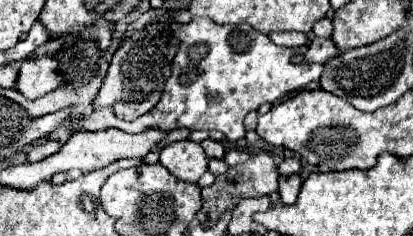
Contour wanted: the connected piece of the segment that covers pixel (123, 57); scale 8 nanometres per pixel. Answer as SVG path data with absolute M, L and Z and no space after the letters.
M160 18L152 24L148 24L146 28L136 30L116 50L116 54L110 62L106 80L92 106L94 108L110 106L110 108L114 108L116 116L120 116L122 120L134 120L134 118L150 112L158 104L164 84L170 78L172 58L176 56L178 46L180 46L180 40L174 34L172 18Z

